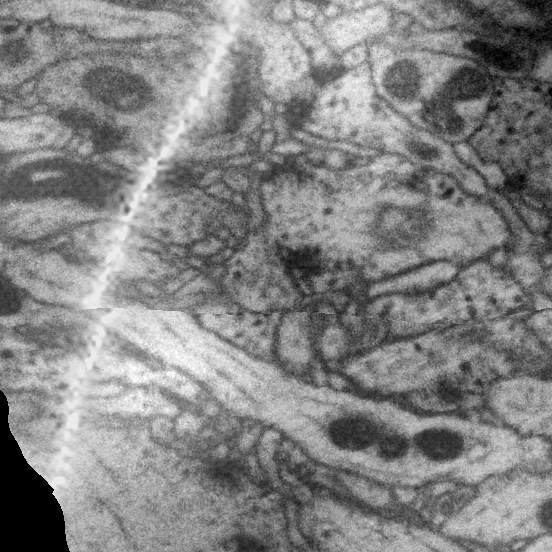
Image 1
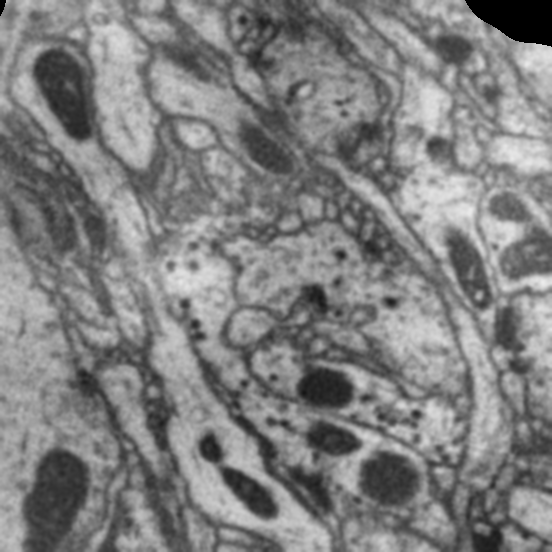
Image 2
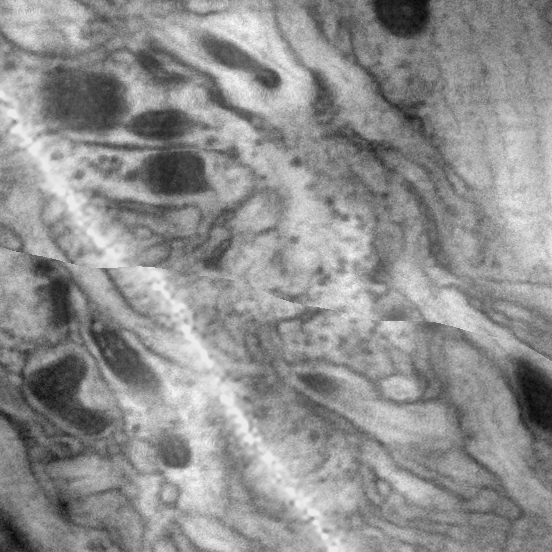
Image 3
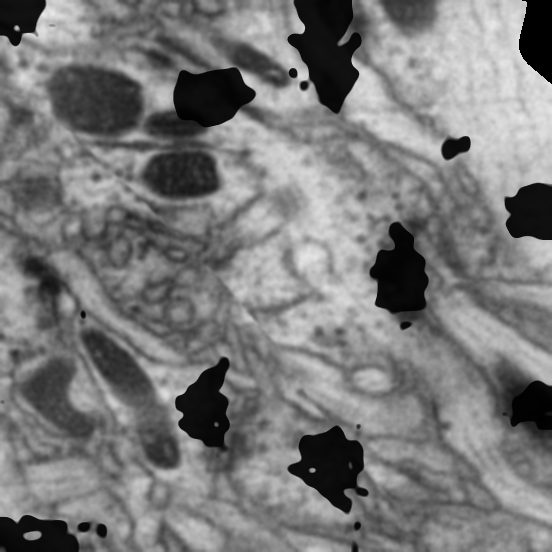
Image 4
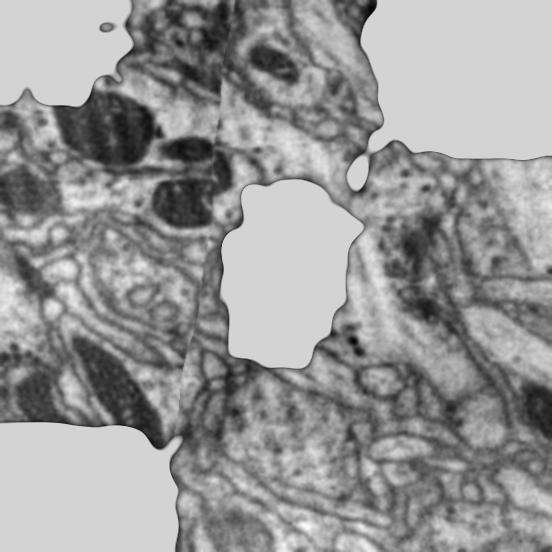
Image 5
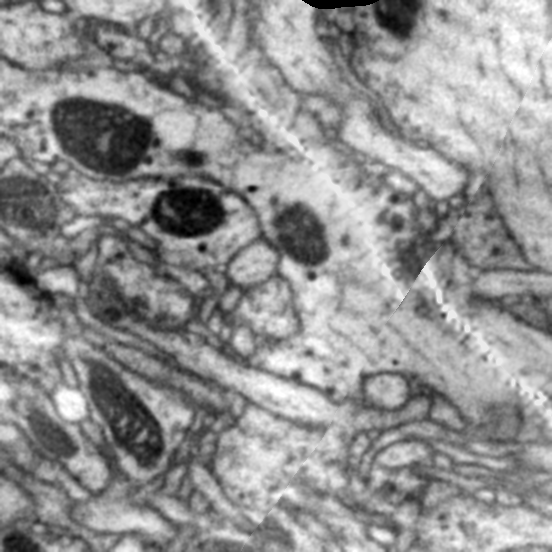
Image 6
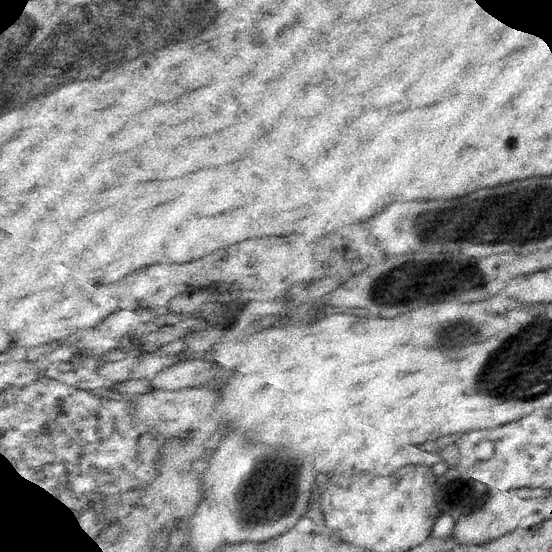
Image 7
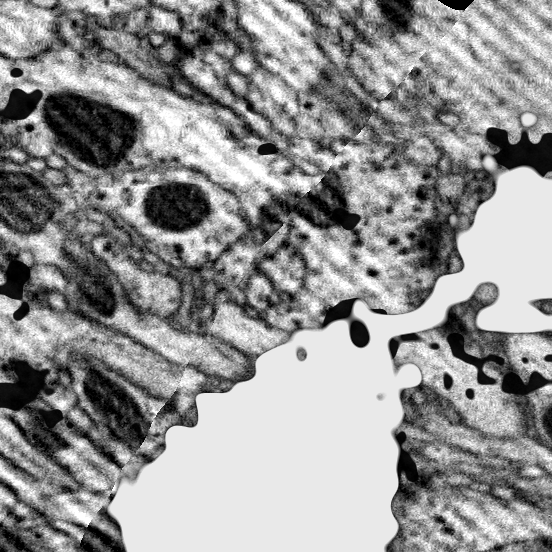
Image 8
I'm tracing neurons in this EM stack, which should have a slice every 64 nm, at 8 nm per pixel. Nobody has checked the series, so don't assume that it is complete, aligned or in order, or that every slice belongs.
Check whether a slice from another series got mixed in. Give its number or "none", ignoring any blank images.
7

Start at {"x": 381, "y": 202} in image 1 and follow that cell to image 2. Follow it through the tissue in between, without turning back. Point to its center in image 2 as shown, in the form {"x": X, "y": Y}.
{"x": 411, "y": 332}

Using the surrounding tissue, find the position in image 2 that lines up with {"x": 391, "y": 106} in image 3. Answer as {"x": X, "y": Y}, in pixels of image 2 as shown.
{"x": 100, "y": 390}

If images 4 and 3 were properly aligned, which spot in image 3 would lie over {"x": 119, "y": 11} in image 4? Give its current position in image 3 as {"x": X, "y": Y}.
{"x": 108, "y": 12}

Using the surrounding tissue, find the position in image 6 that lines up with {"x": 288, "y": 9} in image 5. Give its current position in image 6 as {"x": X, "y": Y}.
{"x": 270, "y": 34}

